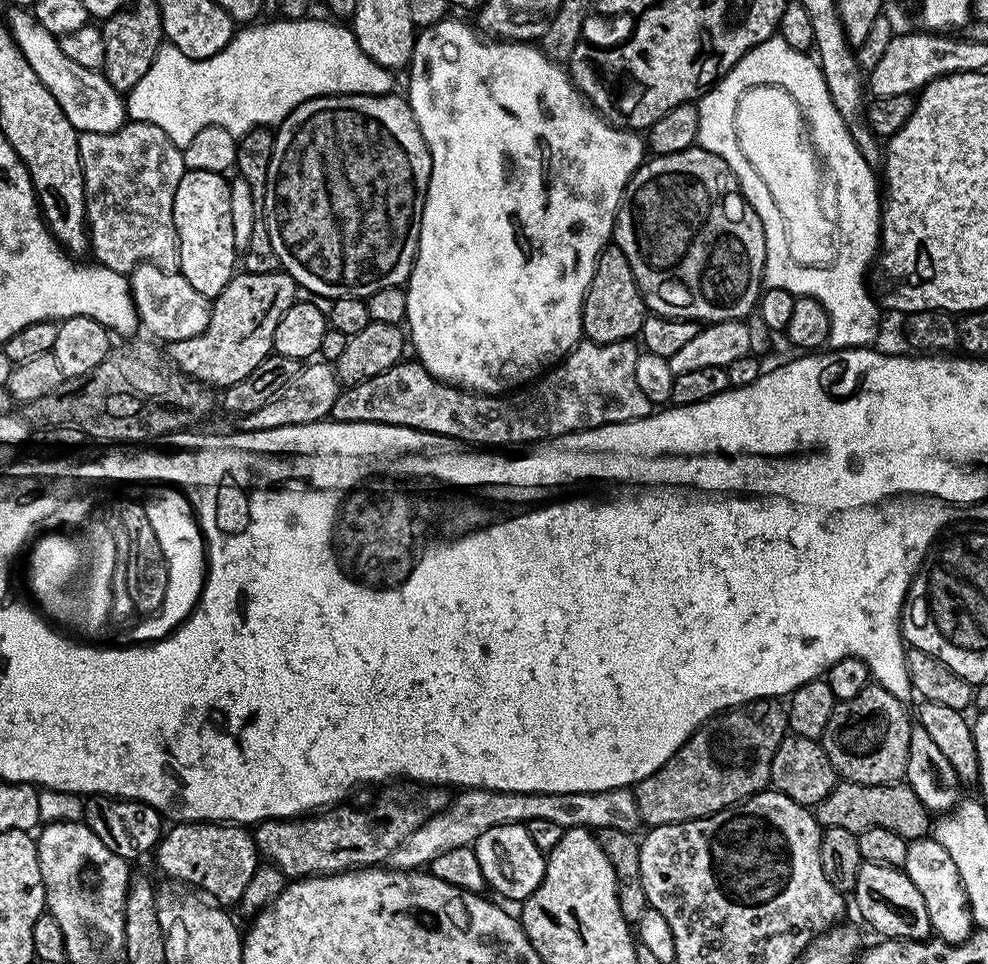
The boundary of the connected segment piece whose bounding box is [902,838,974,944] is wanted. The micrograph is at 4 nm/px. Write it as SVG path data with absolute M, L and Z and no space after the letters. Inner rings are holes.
M925 838L911 841L902 871L908 875L910 882L914 882L914 886L918 886L918 894L922 894L930 914L930 926L939 939L945 940L947 944L957 944L972 935L972 912L968 909L968 899L960 881L958 866L954 866L954 858L946 854L937 840Z

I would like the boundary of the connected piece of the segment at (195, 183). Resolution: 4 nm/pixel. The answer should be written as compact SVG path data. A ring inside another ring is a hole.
M187 170L182 182L178 182L178 190L174 190L174 226L180 243L178 271L198 294L209 298L222 294L238 268L234 222L230 218L231 189L227 175L210 170Z

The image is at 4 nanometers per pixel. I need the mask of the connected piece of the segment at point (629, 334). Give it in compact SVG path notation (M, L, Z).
M615 242L604 245L596 259L596 269L590 278L590 286L584 295L582 326L584 336L595 344L622 342L639 337L644 331L646 309L634 270L630 270L630 258L622 254Z

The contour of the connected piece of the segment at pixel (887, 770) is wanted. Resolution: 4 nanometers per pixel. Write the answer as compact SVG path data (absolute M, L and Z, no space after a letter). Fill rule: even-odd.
M875 682L869 683L862 690L862 694L837 703L830 714L830 722L826 722L822 743L824 752L844 780L853 780L855 784L895 784L905 779L910 754L910 734L914 724L913 721L908 721L904 708L905 705L898 698L894 698L894 694L890 694Z

